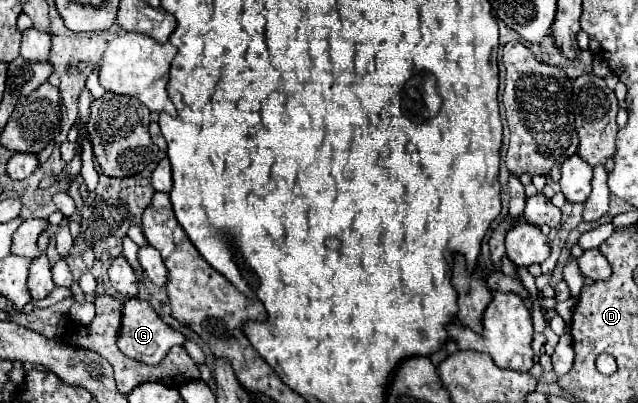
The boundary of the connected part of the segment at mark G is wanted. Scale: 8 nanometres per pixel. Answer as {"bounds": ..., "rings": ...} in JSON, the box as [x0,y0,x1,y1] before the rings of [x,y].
{"bounds":[119,298,187,364],"rings":[[[129,298],[123,304],[123,326],[121,326],[121,334],[119,334],[119,348],[125,356],[145,362],[145,364],[159,364],[165,354],[173,348],[173,346],[181,346],[187,338],[181,332],[171,330],[151,308],[149,302],[139,300],[139,298]]]}

